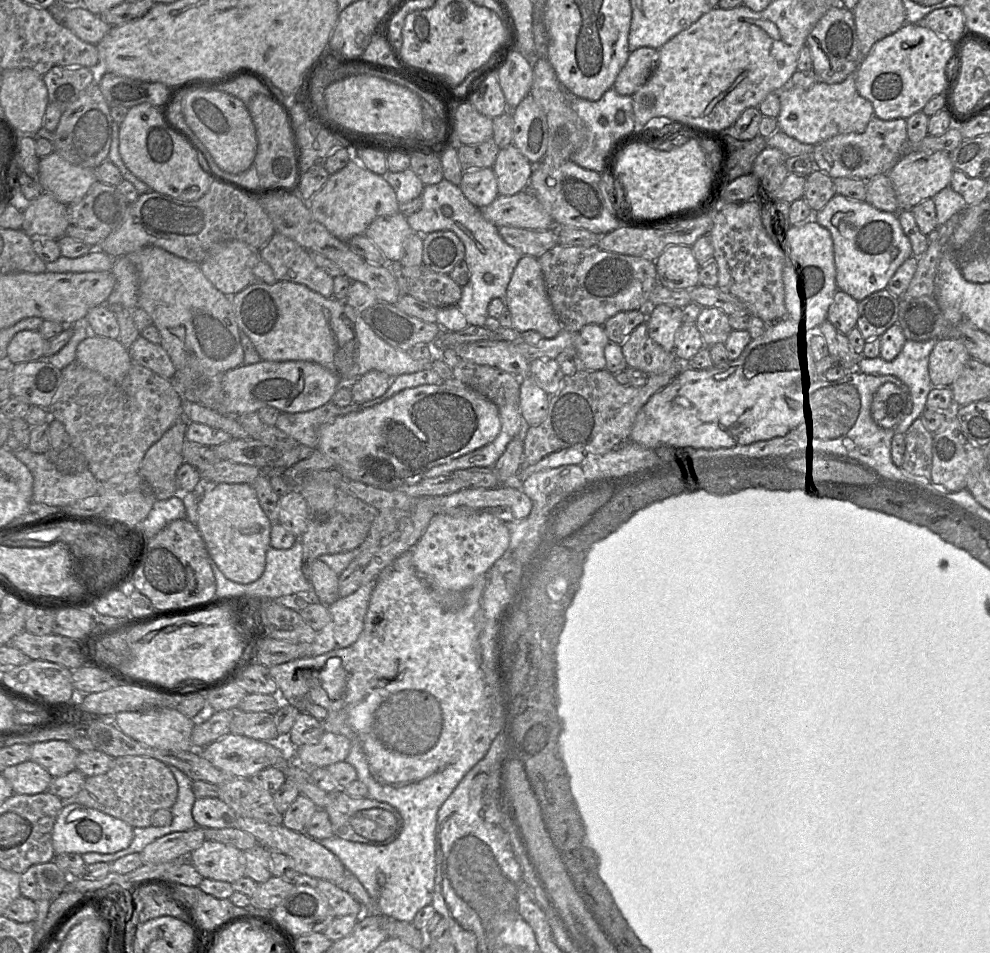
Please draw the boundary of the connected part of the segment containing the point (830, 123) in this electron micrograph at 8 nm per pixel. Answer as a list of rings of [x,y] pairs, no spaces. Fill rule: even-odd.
[[[856,73],[840,83],[817,82],[807,89],[793,87],[776,92],[780,100],[778,129],[805,144],[815,145],[840,134],[862,133],[874,115],[872,103],[857,91]]]

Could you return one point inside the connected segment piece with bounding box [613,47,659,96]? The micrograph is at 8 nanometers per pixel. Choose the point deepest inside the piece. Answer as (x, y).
(641, 62)

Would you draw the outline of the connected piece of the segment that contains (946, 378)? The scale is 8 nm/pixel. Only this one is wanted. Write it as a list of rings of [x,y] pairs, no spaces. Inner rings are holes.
[[[940,339],[929,358],[929,375],[934,387],[950,387],[971,358],[957,339]]]

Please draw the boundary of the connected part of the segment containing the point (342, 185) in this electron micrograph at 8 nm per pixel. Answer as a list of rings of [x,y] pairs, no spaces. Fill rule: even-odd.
[[[355,158],[343,169],[330,175],[325,185],[310,201],[305,202],[308,202],[313,217],[341,241],[364,234],[377,217],[398,213],[400,205],[385,177],[366,169]]]

